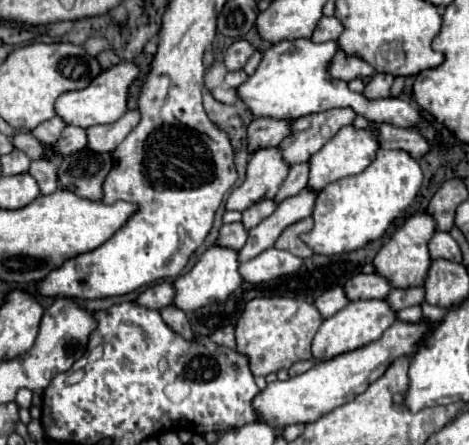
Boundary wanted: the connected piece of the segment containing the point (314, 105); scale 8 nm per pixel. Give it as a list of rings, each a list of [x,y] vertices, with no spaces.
[[[285,39],[273,43],[259,67],[255,69],[253,77],[249,77],[237,91],[239,97],[247,103],[255,117],[275,117],[275,119],[297,119],[311,113],[321,113],[335,107],[351,107],[357,115],[363,115],[367,121],[373,123],[391,123],[395,127],[409,127],[417,125],[425,139],[433,141],[441,137],[441,131],[427,121],[421,119],[419,109],[409,105],[403,99],[367,99],[363,93],[355,93],[347,87],[345,81],[329,77],[329,63],[339,51],[335,41],[327,43],[313,43],[311,39]]]

